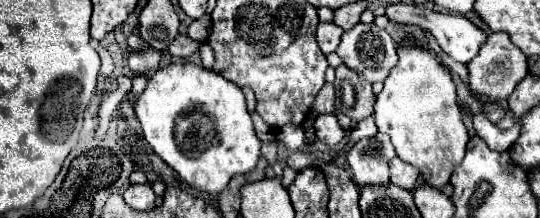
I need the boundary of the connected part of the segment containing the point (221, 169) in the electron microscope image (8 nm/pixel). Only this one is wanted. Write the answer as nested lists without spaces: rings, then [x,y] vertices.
[[[169,64],[159,68],[147,82],[145,92],[135,100],[135,112],[143,126],[145,140],[151,144],[155,154],[167,162],[189,186],[219,194],[227,188],[235,174],[251,172],[261,156],[261,142],[255,136],[253,120],[245,108],[245,96],[239,86],[223,80],[223,76],[197,64]]]

